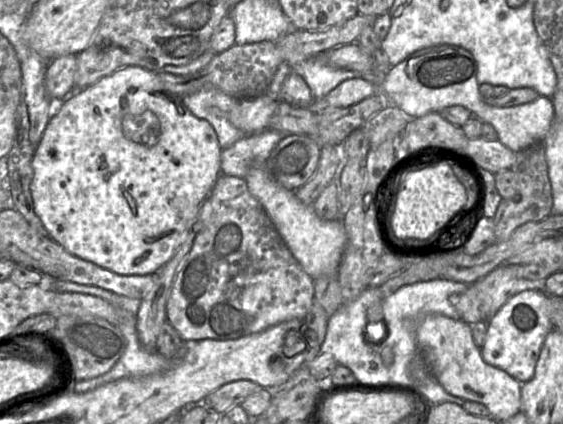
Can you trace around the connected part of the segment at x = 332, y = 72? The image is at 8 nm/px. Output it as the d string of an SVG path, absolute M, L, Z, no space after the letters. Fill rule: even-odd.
M320 56L311 57L291 66L292 71L305 80L315 99L323 98L343 81L359 76L354 71L325 64Z

